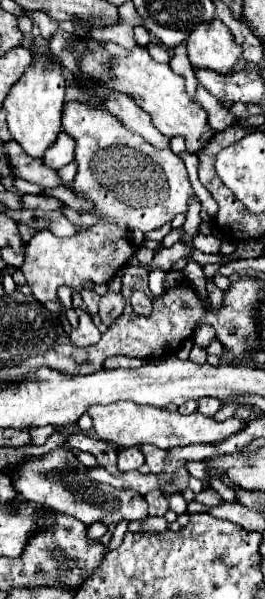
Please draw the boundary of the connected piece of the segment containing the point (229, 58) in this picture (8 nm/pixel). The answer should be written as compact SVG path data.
M217 17L195 27L187 39L187 53L193 67L213 69L221 75L237 71L243 61L243 47Z

